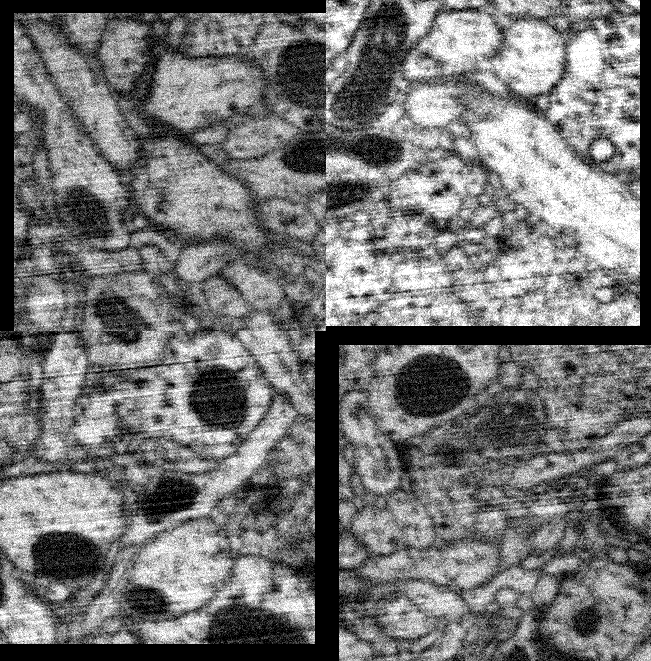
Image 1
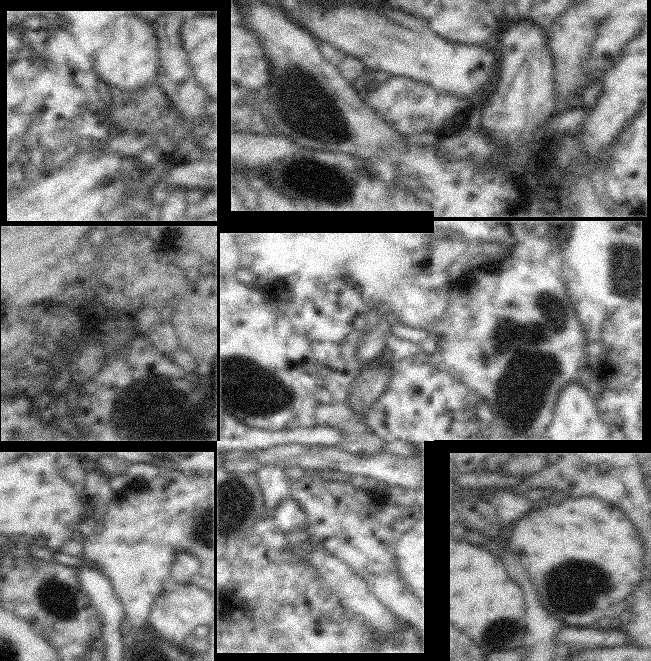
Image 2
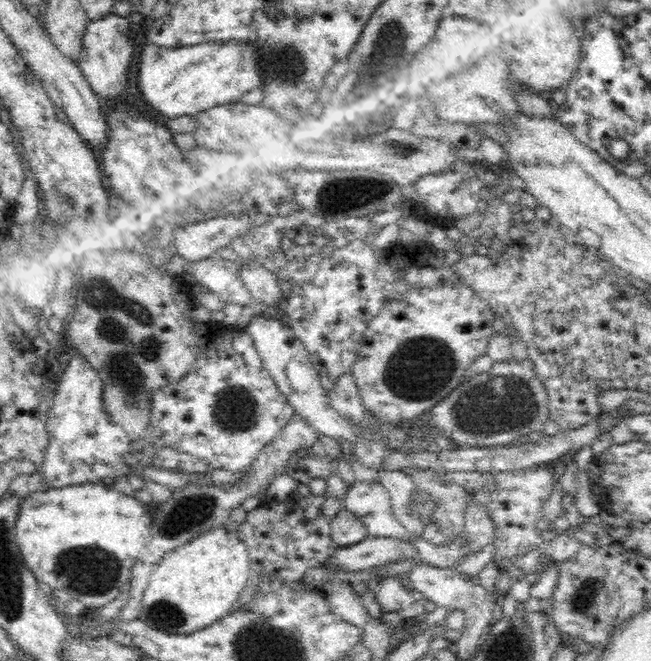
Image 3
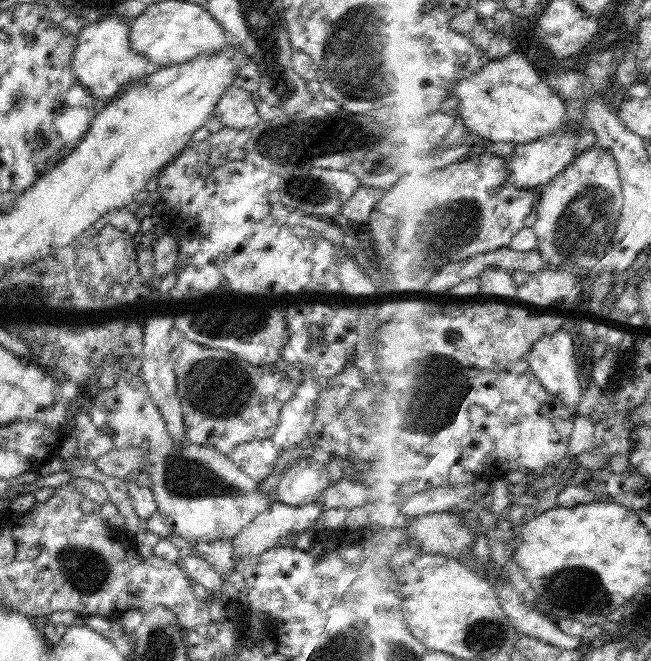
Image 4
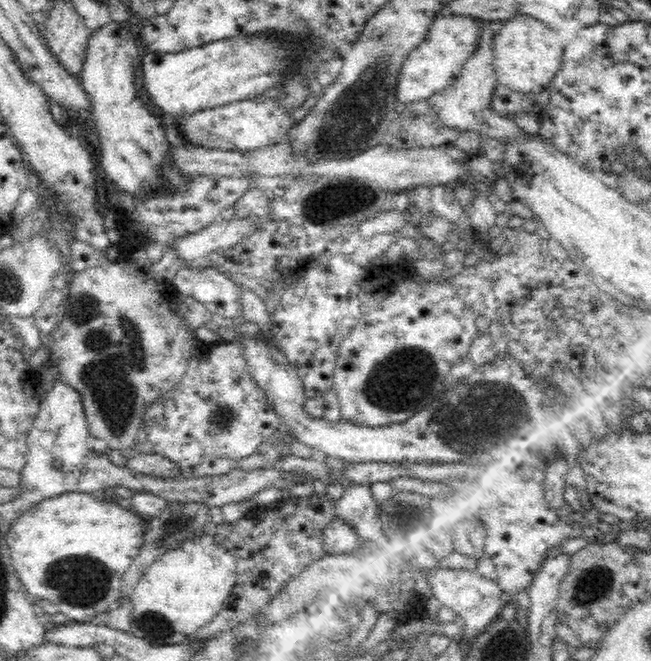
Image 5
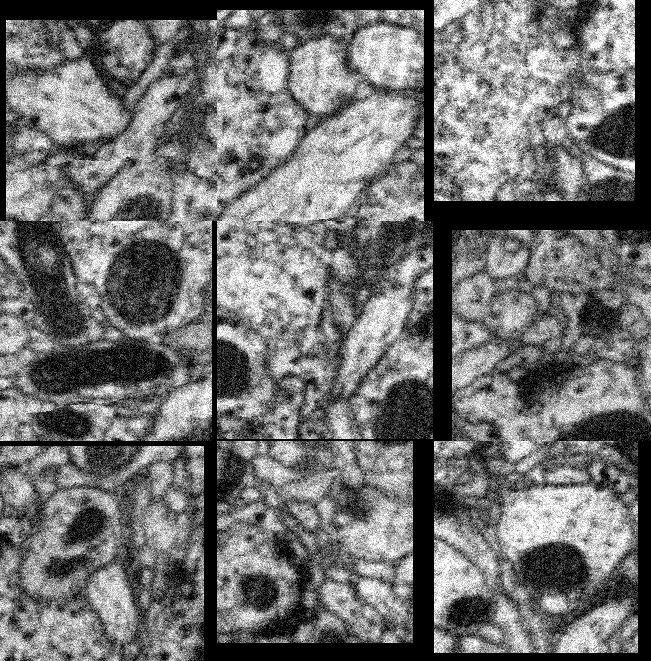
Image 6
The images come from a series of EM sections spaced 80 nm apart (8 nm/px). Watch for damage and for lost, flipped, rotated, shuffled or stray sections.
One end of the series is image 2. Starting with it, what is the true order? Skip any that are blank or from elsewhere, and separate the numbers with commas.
2, 5, 3, 1, 6, 4

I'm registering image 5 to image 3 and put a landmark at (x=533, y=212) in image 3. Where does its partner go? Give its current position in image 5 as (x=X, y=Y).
(x=519, y=223)

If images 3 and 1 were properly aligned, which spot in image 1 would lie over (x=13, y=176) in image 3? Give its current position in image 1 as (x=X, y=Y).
(x=33, y=184)

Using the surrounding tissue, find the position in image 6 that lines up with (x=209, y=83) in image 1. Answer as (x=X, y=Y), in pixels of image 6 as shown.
(x=38, y=89)

